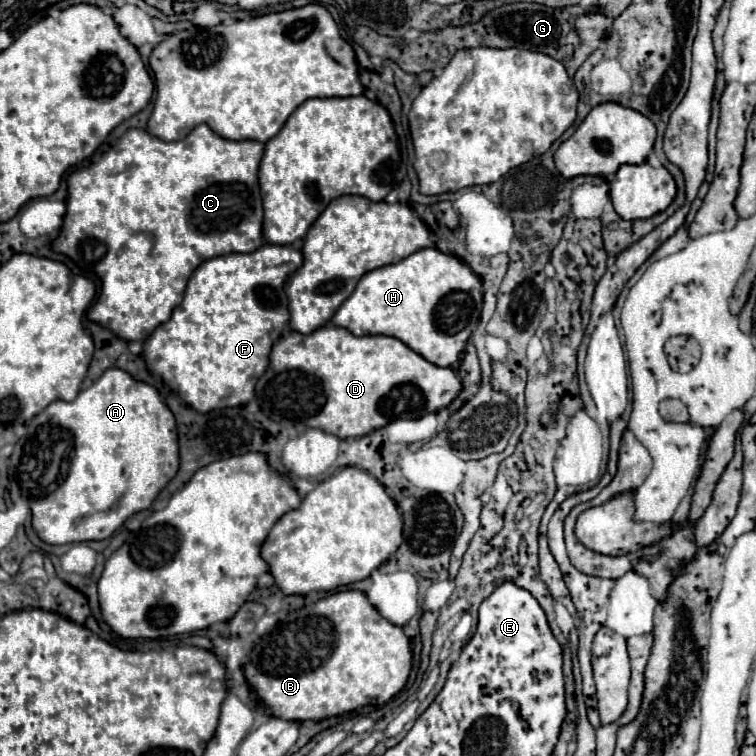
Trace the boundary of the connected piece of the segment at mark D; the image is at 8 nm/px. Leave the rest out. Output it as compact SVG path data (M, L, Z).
M325 325L311 335L301 335L297 331L285 333L279 341L275 341L269 361L269 369L257 385L261 409L273 419L285 417L293 421L295 417L305 427L321 429L339 439L363 437L397 419L419 419L423 415L437 413L463 391L463 381L455 369L429 363L403 341L389 335L357 337L337 325Z

